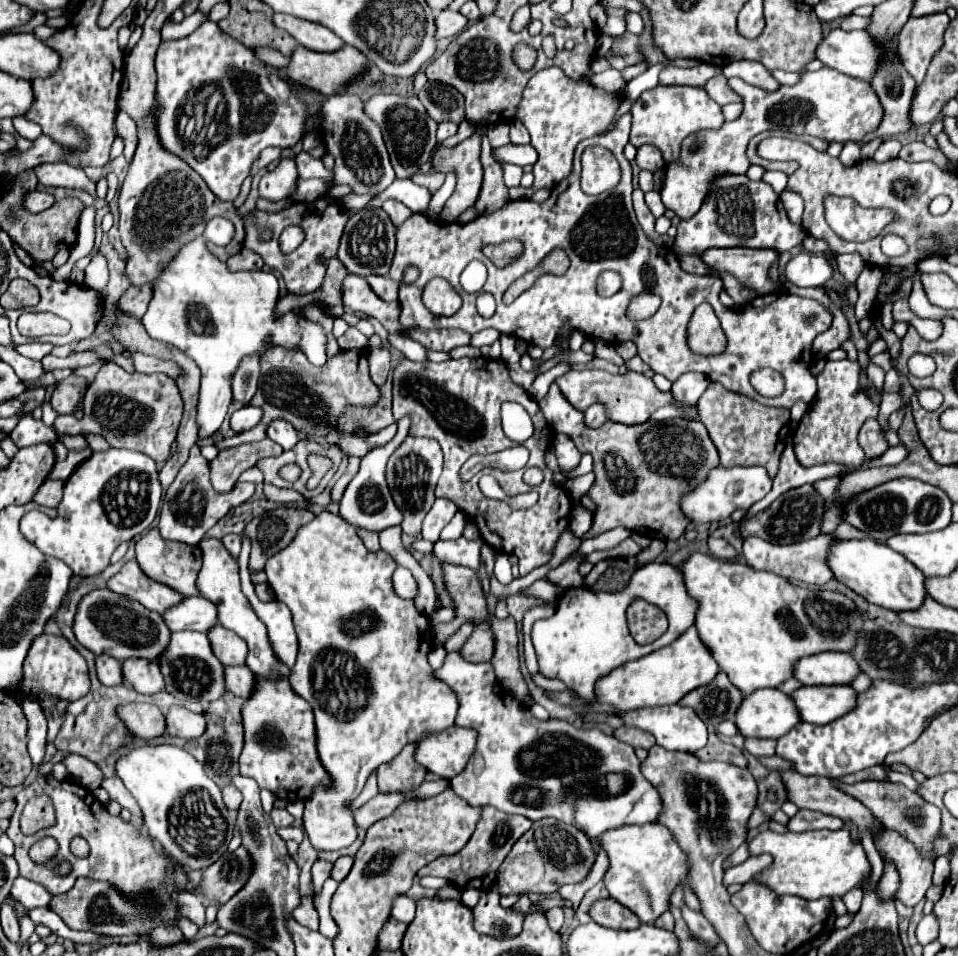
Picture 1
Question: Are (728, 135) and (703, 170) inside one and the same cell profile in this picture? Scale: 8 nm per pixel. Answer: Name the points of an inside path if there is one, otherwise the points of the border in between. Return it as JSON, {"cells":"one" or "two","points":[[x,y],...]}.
{"cells":"one","points":[[712,151]]}

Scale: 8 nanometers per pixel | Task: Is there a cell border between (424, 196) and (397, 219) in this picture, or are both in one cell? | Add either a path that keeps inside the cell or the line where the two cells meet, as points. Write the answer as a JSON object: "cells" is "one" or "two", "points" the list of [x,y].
{"cells":"two","points":[[382,208],[382,205],[387,200],[398,200],[400,203],[406,205],[406,207],[409,207],[413,211],[413,214]]}

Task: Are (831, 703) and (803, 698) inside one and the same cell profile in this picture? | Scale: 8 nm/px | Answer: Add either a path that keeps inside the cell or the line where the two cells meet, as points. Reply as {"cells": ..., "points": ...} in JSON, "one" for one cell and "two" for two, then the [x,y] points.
{"cells":"one","points":[[822,712]]}

